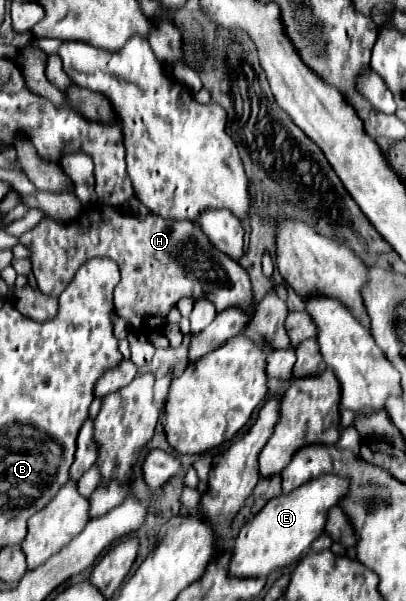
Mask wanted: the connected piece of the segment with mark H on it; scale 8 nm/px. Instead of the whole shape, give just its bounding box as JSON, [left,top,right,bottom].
[20,206,256,332]

